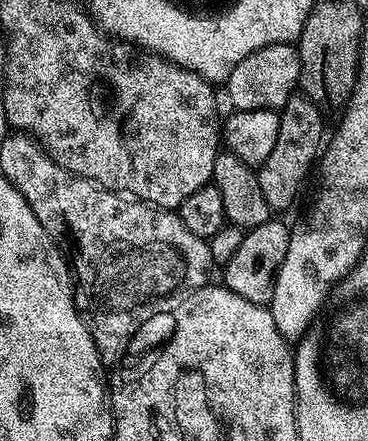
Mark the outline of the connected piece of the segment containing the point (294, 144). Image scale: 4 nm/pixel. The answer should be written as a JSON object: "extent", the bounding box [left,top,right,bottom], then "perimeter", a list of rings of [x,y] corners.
{"extent":[256,94,324,209],"perimeter":[[[293,94],[286,106],[279,109],[278,139],[274,141],[274,150],[256,168],[258,186],[262,186],[262,198],[266,198],[269,209],[288,208],[296,200],[308,171],[313,171],[322,152],[324,136],[324,116],[319,104],[315,104],[309,96]]]}

